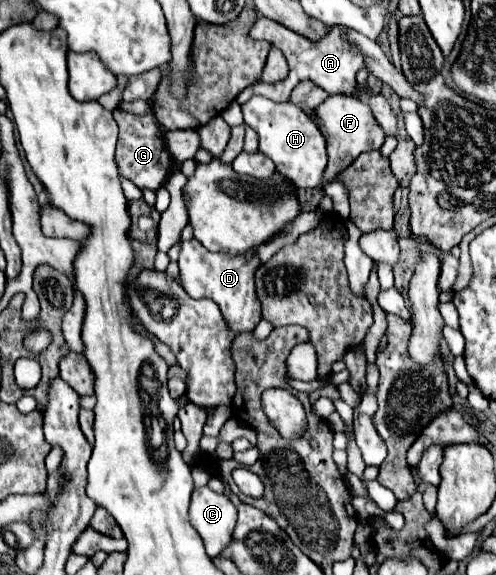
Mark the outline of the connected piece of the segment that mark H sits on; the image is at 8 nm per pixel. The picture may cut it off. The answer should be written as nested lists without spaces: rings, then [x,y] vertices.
[[[252,96],[244,106],[244,122],[252,126],[258,132],[260,138],[260,150],[272,158],[276,164],[276,170],[280,170],[286,178],[290,178],[296,188],[318,188],[324,180],[324,170],[328,164],[326,156],[326,142],[320,134],[318,126],[294,104],[284,102],[272,102],[262,96]]]

